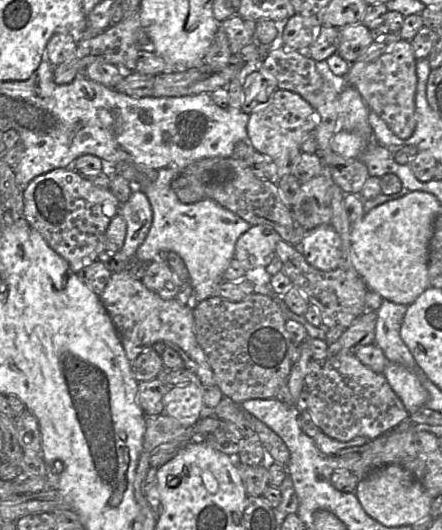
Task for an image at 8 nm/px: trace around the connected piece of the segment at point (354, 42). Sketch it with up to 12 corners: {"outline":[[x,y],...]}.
{"outline":[[363,23],[339,28],[337,54],[354,63],[372,42]]}

